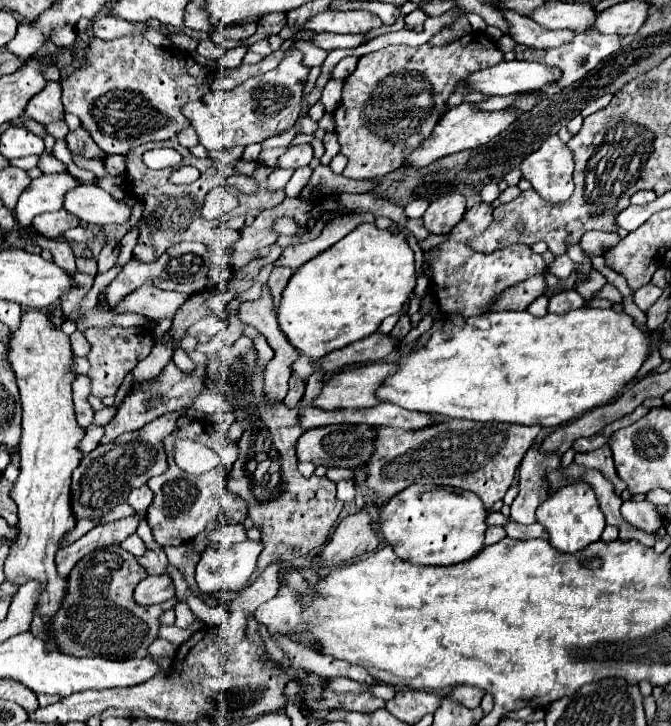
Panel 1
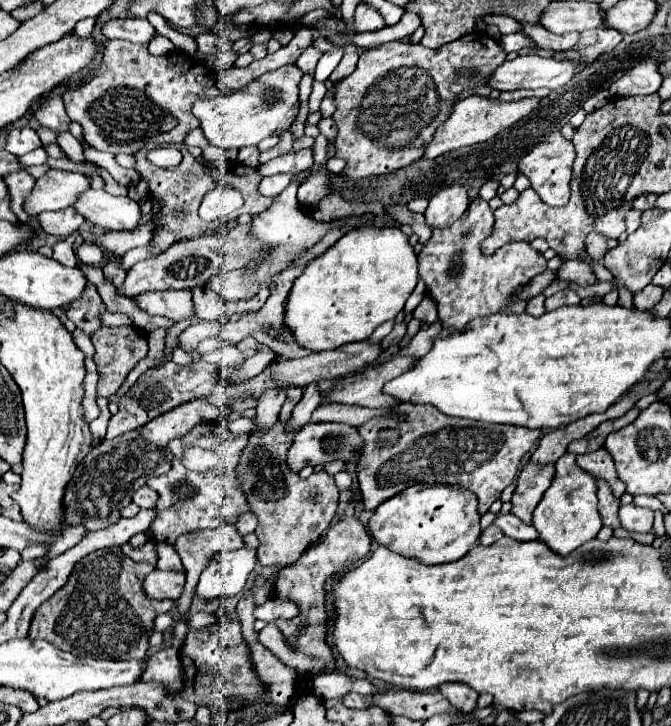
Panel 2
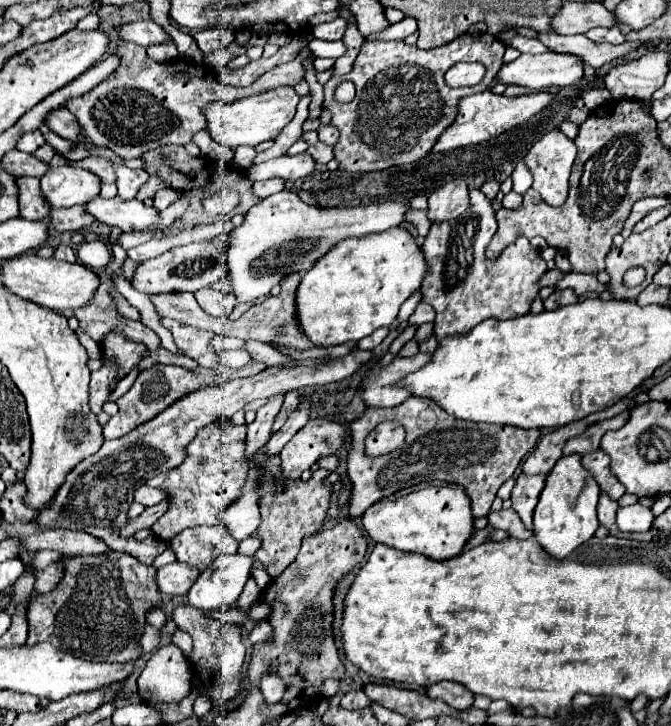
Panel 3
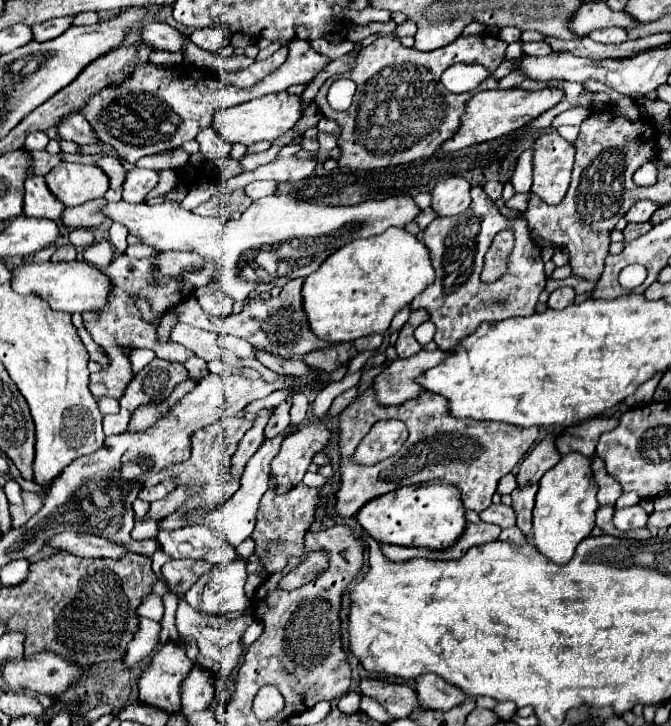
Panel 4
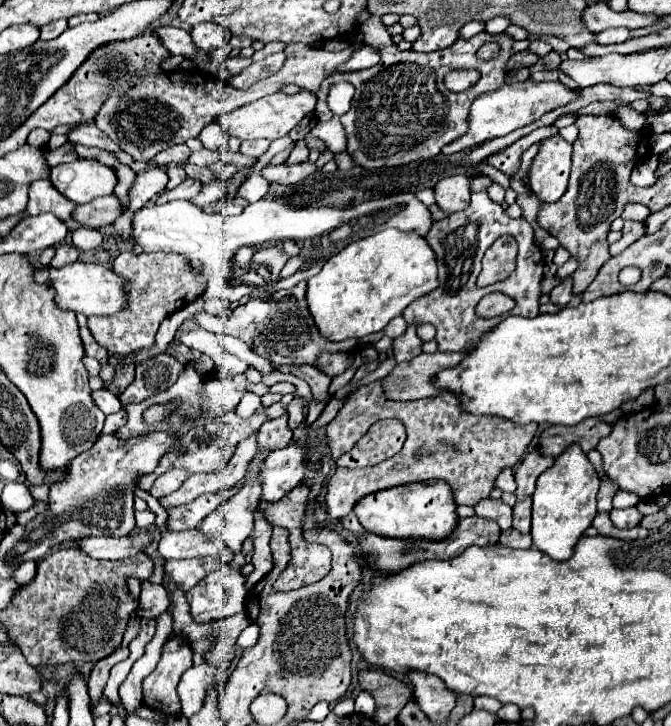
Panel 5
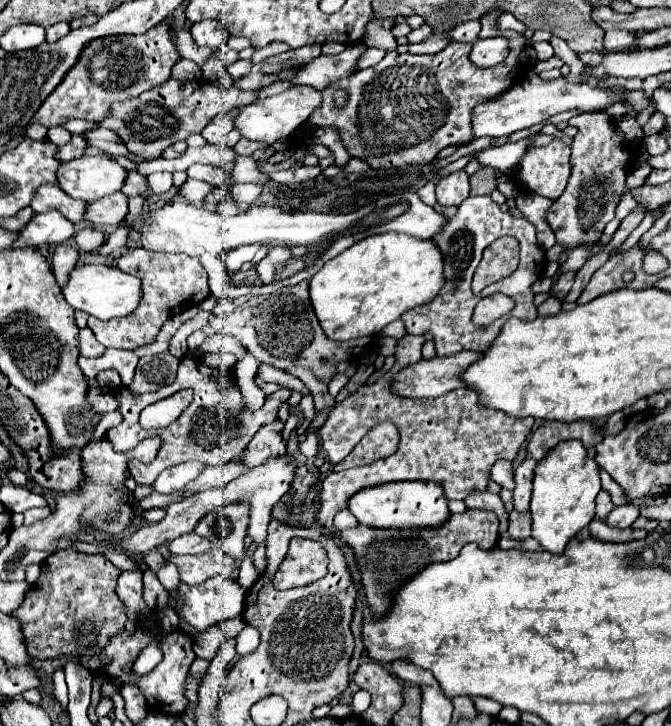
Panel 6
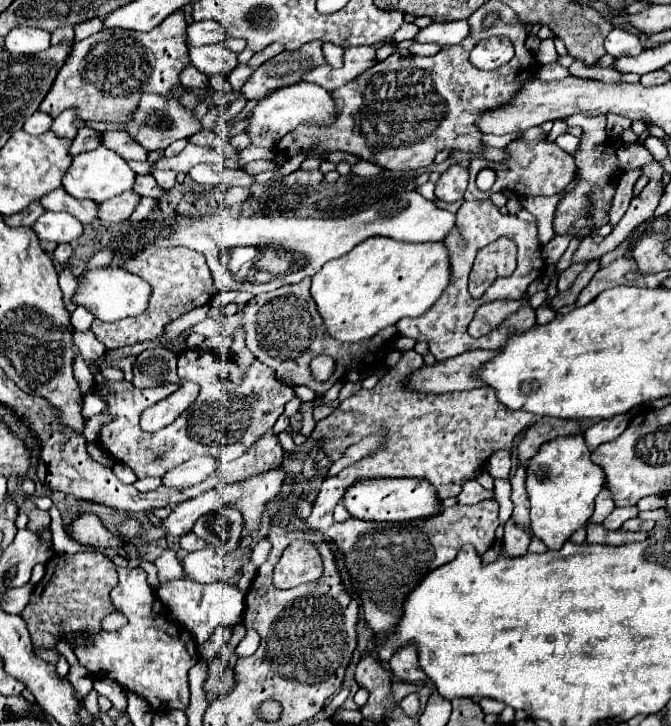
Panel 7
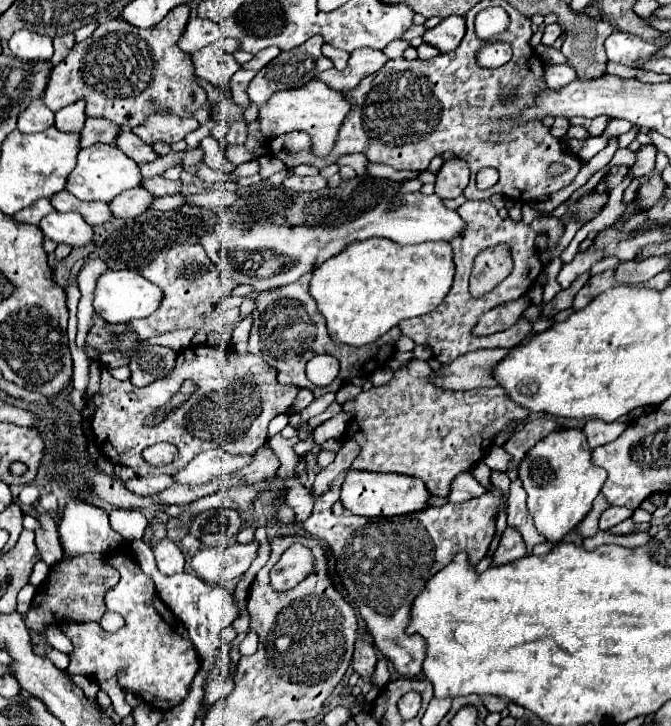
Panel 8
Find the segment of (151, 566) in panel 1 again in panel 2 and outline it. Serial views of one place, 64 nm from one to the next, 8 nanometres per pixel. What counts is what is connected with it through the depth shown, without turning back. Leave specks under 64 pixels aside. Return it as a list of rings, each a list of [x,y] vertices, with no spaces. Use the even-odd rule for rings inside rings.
[[[147,541],[144,546],[140,546],[140,548],[134,548],[130,542],[126,542],[126,544],[122,544],[120,548],[122,548],[122,552],[128,554],[132,560],[136,560],[136,562],[150,562],[150,564],[156,566],[158,552],[156,551],[156,544],[154,542]]]

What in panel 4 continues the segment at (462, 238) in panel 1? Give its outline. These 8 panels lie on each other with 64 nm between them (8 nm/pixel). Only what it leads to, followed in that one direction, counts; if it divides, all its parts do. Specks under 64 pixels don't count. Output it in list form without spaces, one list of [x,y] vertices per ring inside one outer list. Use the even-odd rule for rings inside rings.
[[[480,186],[472,188],[472,204],[464,214],[436,218],[424,230],[422,242],[430,250],[436,280],[416,296],[416,300],[412,300],[410,312],[426,310],[430,314],[430,322],[436,326],[436,344],[440,350],[454,350],[466,336],[476,332],[482,322],[500,322],[510,316],[532,316],[536,312],[536,302],[544,290],[546,276],[528,222],[524,218],[504,218],[496,202],[490,200]],[[504,228],[512,230],[516,236],[516,246],[508,258],[508,272],[494,284],[486,286],[480,282],[482,260],[494,236]]]

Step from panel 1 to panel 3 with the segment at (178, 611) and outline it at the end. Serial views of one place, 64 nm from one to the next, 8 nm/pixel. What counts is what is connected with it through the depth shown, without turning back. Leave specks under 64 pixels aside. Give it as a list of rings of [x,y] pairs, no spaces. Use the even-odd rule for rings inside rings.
[[[194,526],[166,542],[178,560],[196,568],[208,568],[222,554],[236,554],[238,542],[224,532],[224,526]],[[177,629],[177,631],[174,633],[172,637],[172,642],[176,646],[178,646],[184,654],[188,654],[192,651],[193,641],[190,635],[184,631],[180,631],[179,629]]]

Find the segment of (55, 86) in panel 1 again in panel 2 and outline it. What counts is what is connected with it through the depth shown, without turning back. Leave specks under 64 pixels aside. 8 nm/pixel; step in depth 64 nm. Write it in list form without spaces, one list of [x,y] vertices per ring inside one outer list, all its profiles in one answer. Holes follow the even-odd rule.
[[[58,96],[56,100],[50,100],[50,104],[40,104],[40,108],[36,110],[36,120],[44,126],[50,128],[54,132],[68,132],[72,120],[68,118],[62,98]]]

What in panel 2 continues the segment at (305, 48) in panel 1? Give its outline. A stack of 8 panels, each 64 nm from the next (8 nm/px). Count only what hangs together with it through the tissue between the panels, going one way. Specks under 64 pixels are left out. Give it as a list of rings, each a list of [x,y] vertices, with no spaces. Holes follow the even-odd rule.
[[[308,48],[302,56],[300,56],[300,60],[296,60],[296,66],[304,72],[304,74],[314,74],[314,68],[316,68],[316,62],[318,62],[318,58],[320,58],[322,54],[316,50],[316,48]]]

